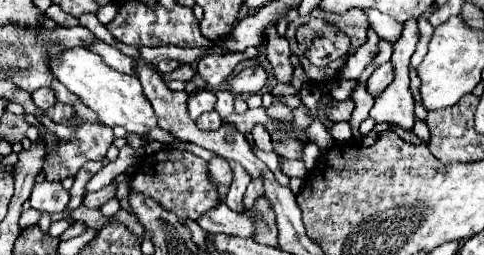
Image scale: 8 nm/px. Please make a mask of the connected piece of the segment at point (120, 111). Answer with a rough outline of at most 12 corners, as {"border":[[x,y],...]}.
{"border":[[88,48],[48,66],[102,124],[146,134],[156,126],[136,76]]}

